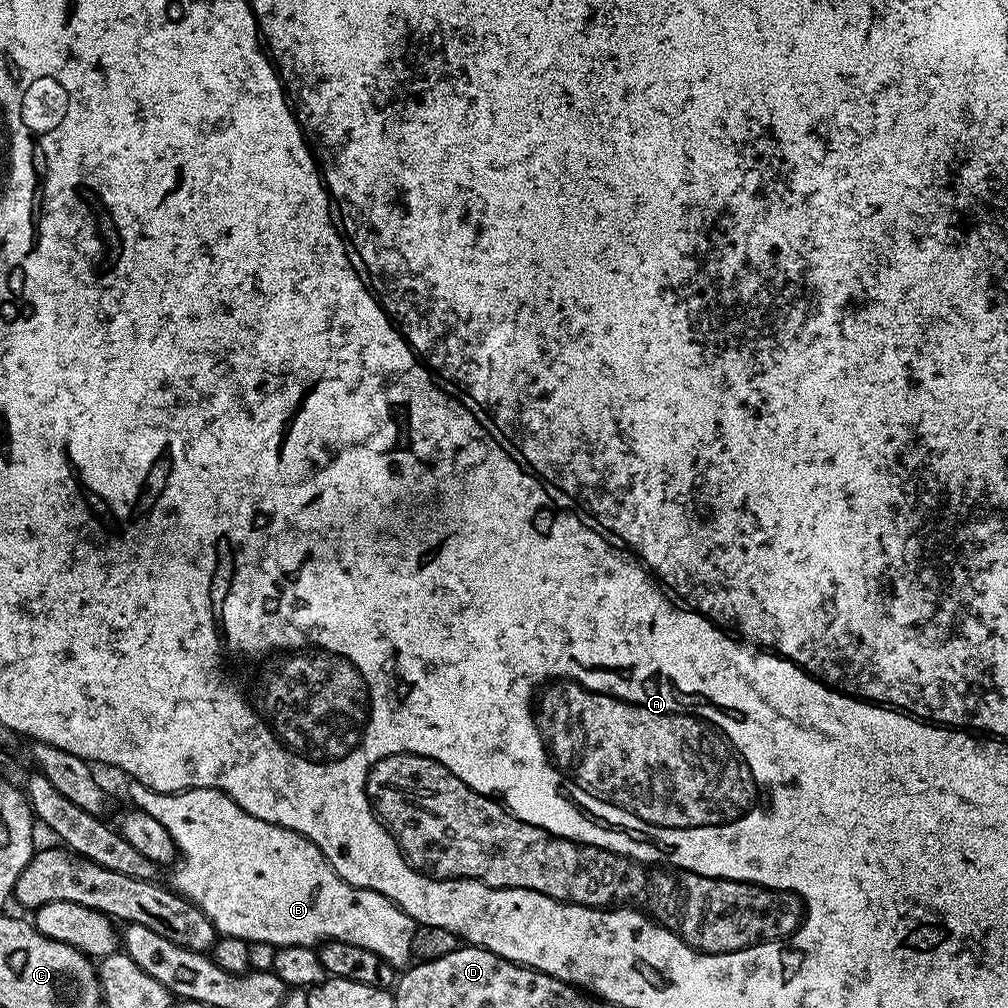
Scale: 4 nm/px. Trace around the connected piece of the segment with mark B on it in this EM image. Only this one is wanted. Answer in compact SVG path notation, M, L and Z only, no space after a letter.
M132 782L129 785L128 796L132 799L131 803L146 814L150 814L150 818L158 818L158 822L162 822L162 826L166 826L170 838L174 838L180 859L179 864L181 863L180 869L176 872L175 891L184 899L197 904L206 914L206 918L210 918L210 922L215 926L220 936L242 938L252 946L272 944L273 949L302 946L303 944L316 946L325 940L350 942L354 946L362 946L362 950L374 950L374 954L378 954L378 958L385 960L391 968L404 970L409 967L410 961L413 959L412 943L414 942L414 934L418 927L416 921L412 920L410 914L406 914L394 901L386 898L380 892L375 892L369 888L359 888L343 880L330 866L330 862L324 857L322 850L318 850L318 846L314 846L314 842L310 842L302 834L277 824L262 822L262 818L254 818L254 814L246 814L246 810L242 810L242 806L238 806L238 802L234 802L226 793L219 792L217 788L187 788L184 792L156 792L147 784Z

